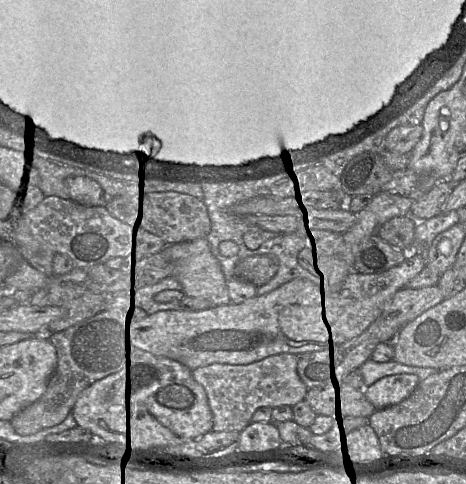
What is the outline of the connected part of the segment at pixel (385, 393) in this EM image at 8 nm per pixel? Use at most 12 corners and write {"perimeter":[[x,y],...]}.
{"perimeter":[[415,374],[379,379],[365,398],[383,409],[408,398],[420,383]]}

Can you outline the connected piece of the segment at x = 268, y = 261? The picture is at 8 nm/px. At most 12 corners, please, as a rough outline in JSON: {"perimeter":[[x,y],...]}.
{"perimeter":[[252,255],[236,264],[234,276],[256,286],[277,270],[272,255]]}

